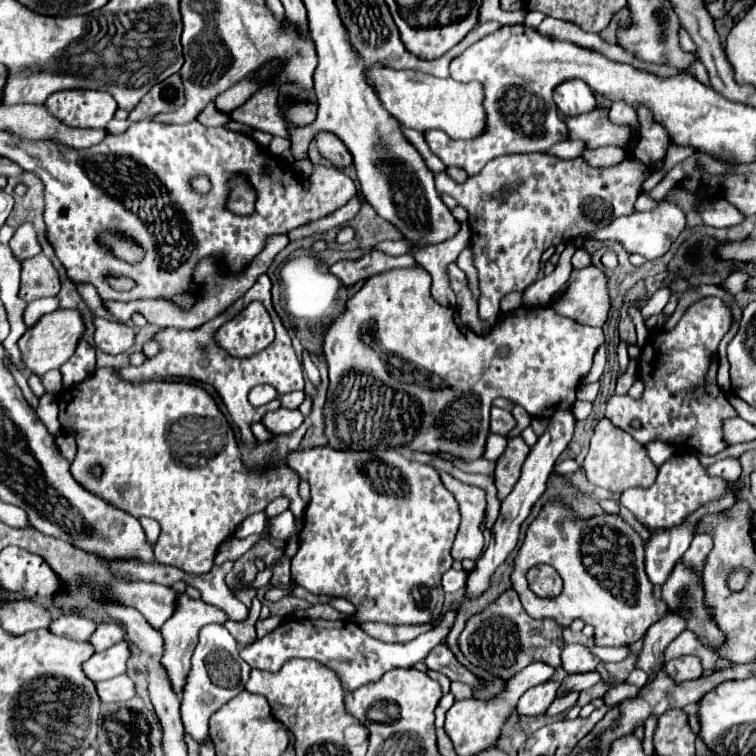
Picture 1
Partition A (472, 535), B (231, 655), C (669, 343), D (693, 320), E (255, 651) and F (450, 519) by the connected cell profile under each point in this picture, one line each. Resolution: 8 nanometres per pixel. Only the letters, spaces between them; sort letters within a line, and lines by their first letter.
A
B
C D
E
F

